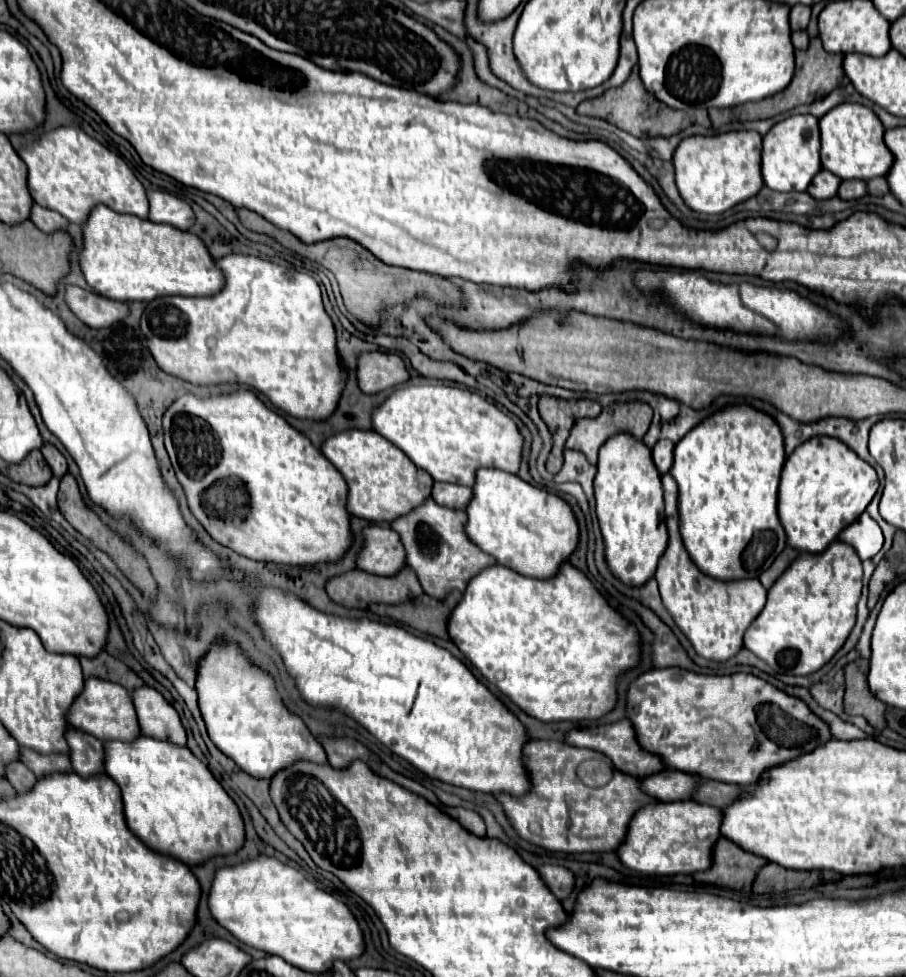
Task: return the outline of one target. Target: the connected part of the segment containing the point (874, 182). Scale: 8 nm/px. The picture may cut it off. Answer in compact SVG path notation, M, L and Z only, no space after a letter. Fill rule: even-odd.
M878 176L878 178L872 178L868 180L868 192L874 194L874 196L884 196L890 188L886 186L886 178L884 176Z

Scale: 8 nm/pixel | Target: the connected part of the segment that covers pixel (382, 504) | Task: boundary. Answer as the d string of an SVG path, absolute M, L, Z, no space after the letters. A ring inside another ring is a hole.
M346 430L328 438L322 454L342 472L348 482L348 512L370 522L392 522L402 514L414 510L430 498L434 480L422 472L402 450L386 442L374 430Z

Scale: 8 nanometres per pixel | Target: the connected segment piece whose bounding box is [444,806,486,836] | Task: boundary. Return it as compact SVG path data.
M444 806L444 810L456 818L466 830L470 830L472 834L478 834L478 836L486 836L486 826L484 826L484 820L478 812L474 810L466 810L466 808L456 808L456 806Z

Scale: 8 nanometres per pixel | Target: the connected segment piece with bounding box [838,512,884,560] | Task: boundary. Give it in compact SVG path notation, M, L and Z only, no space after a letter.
M864 512L850 526L846 526L846 530L842 530L842 534L838 538L842 542L854 546L854 550L860 556L860 560L868 560L874 554L878 554L882 544L884 544L882 530L876 524L876 520L870 518L868 512Z

